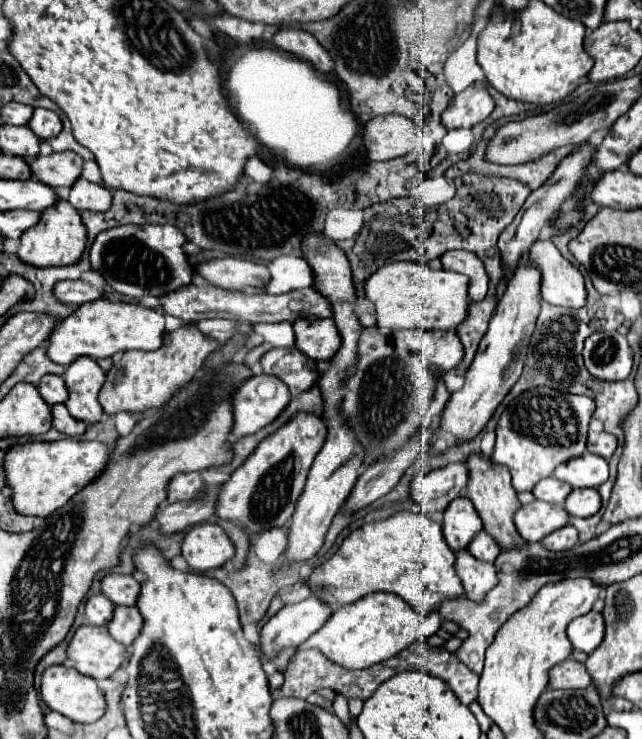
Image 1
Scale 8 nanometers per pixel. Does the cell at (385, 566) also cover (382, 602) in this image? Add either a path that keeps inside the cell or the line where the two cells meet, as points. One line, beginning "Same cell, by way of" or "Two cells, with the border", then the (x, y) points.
Two cells, with the border (343, 605), (354, 603), (354, 601), (363, 599), (369, 594), (385, 591), (399, 595), (399, 598), (404, 599), (407, 604), (414, 607), (420, 614)

